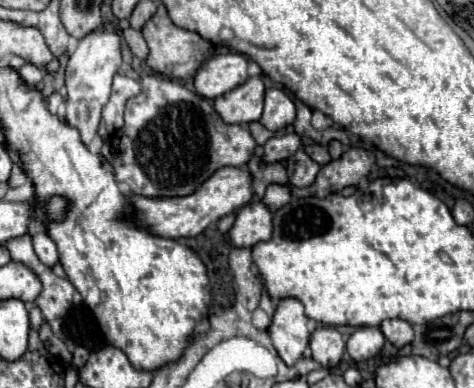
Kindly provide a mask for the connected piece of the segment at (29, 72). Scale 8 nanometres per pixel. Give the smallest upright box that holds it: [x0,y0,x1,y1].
[18,64,44,86]

